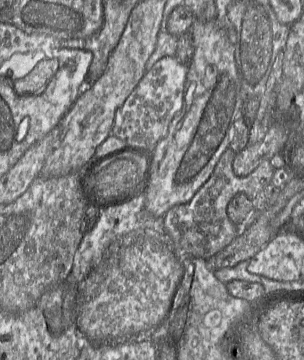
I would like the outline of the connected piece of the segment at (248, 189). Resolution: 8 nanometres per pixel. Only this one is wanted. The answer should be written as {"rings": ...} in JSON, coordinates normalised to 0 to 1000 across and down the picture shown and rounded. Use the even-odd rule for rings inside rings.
{"rings":[[[753,408],[727,431],[691,494],[661,517],[635,550],[612,567],[569,572],[539,597],[539,631],[569,667],[572,703],[592,725],[592,711],[638,711],[688,719],[783,656],[783,631],[766,619],[747,594],[747,569],[757,556],[786,536],[803,536],[829,561],[878,514],[891,508],[901,475],[908,472],[888,444],[865,444],[849,464],[806,492],[780,489],[766,475],[766,444],[776,425]]]}

